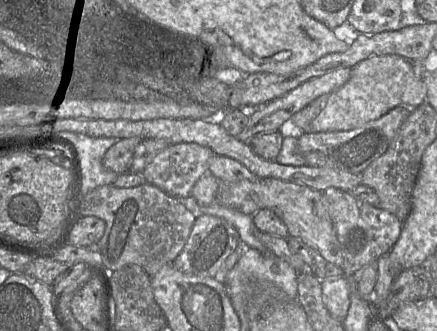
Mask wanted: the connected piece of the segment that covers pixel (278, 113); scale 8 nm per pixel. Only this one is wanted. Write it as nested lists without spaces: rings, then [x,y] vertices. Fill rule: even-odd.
[[[340,67],[332,69],[321,76],[310,78],[309,80],[301,83],[294,89],[270,102],[255,107],[252,110],[247,110],[249,121],[244,129],[236,136],[236,138],[248,144],[252,137],[254,137],[258,133],[267,131],[278,131],[284,122],[286,122],[295,113],[307,106],[314,99],[316,99],[320,95],[329,95],[342,87],[349,80],[350,74],[350,67]]]

